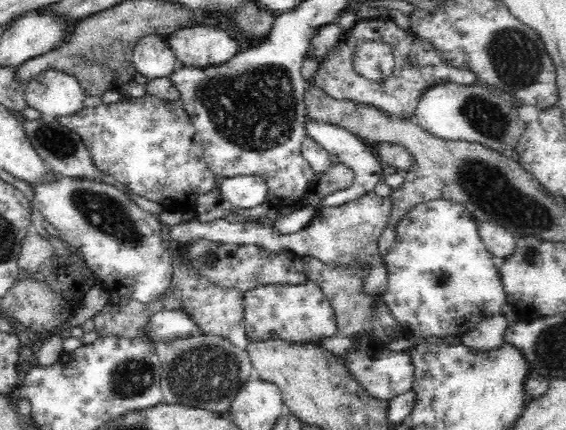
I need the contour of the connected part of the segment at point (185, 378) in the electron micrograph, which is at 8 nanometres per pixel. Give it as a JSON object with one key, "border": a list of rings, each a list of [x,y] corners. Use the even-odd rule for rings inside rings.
{"border":[[[149,322],[139,326],[138,334],[147,337],[161,361],[160,385],[165,404],[194,406],[224,414],[243,382],[258,374],[246,349],[235,346],[227,335],[202,333],[188,340],[163,339],[154,334]]]}

